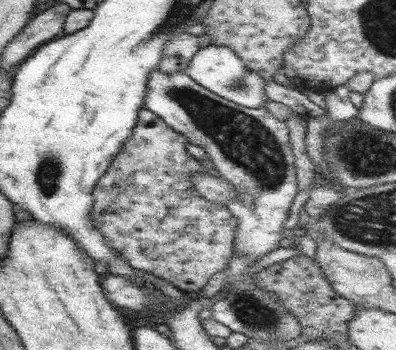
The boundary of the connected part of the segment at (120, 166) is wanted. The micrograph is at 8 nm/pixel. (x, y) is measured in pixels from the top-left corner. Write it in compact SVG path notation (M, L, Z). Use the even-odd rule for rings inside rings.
M142 107L132 135L126 139L122 149L105 174L94 184L92 223L104 235L110 248L114 249L130 267L152 273L169 281L189 295L197 295L220 271L225 271L233 255L234 234L238 228L236 217L228 209L206 199L192 185L192 174L202 172L200 161L186 149L188 139L164 123L161 117Z

